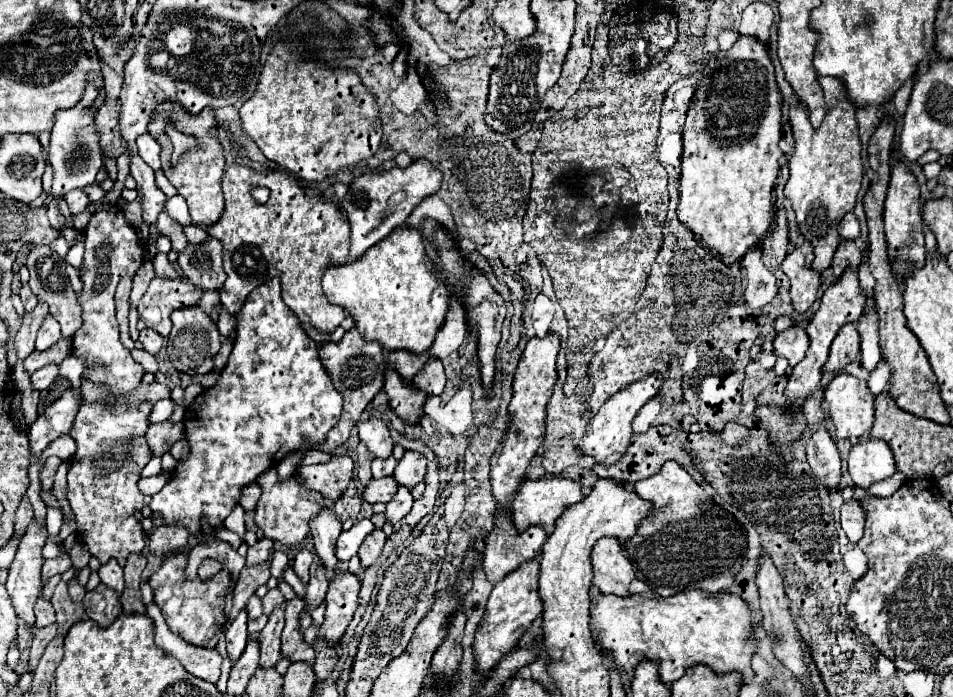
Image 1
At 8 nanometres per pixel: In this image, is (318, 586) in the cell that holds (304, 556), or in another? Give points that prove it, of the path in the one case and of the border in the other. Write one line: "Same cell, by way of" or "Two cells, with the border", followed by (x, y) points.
Two cells, with the border (306, 585), (308, 585), (308, 582), (310, 581), (310, 568), (315, 557)

